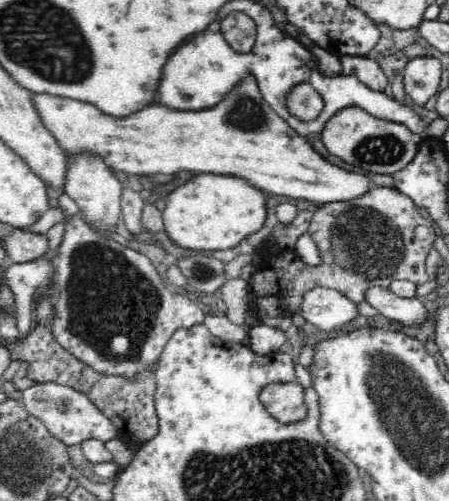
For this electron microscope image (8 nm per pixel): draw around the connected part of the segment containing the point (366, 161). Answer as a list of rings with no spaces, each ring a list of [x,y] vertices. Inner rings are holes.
[[[359,106],[344,107],[325,124],[322,131],[322,141],[329,154],[338,157],[343,162],[359,167],[363,171],[377,173],[379,175],[393,175],[395,172],[407,167],[415,157],[418,144],[423,140],[419,135],[407,129],[402,123],[387,121],[368,114]]]

